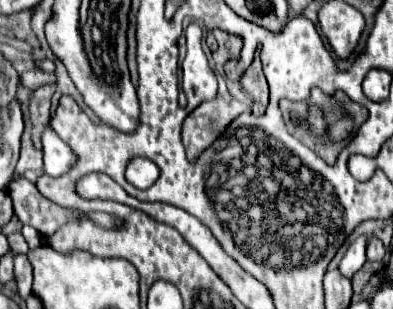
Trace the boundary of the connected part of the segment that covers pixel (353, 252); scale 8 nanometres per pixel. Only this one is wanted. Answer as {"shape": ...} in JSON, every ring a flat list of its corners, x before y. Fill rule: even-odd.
{"shape":[[359,236,351,246,349,250,345,252,341,264,339,264,339,270,343,272,343,276,351,278,357,270,361,270,361,266,365,264,365,248,367,248,367,240,369,236]]}

